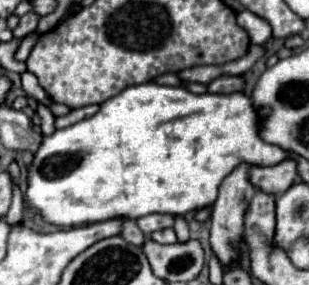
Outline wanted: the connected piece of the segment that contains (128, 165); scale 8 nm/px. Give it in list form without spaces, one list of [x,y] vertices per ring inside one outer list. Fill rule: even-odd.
[[[142,83],[142,85],[132,85],[126,87],[122,93],[116,97],[110,97],[104,101],[98,109],[96,115],[90,119],[78,121],[66,129],[56,129],[52,135],[44,135],[40,149],[36,151],[32,159],[32,167],[28,167],[28,189],[26,189],[26,203],[30,209],[38,211],[44,221],[58,225],[58,227],[80,227],[88,223],[98,223],[98,221],[108,221],[108,219],[140,219],[150,213],[170,213],[170,215],[186,215],[190,211],[198,211],[202,207],[208,207],[216,201],[218,197],[218,187],[222,179],[238,165],[238,163],[248,163],[248,165],[274,165],[286,159],[286,151],[280,147],[274,147],[270,143],[262,143],[258,137],[258,115],[250,103],[250,97],[244,93],[230,93],[230,95],[214,95],[214,93],[204,93],[204,95],[194,95],[184,87],[168,87],[168,85],[158,85],[158,83]]]

